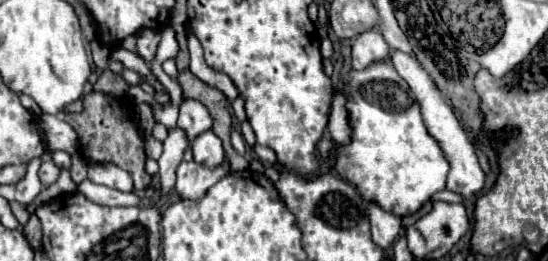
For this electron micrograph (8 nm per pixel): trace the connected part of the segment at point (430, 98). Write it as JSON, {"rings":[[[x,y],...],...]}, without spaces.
{"rings":[[[392,52],[392,62],[394,62],[398,74],[408,82],[412,94],[416,96],[416,100],[418,100],[418,104],[420,104],[420,108],[422,108],[422,116],[424,116],[424,122],[426,122],[426,126],[428,126],[428,132],[440,142],[444,156],[450,156],[450,174],[448,174],[448,184],[446,184],[446,188],[452,190],[452,192],[456,192],[456,194],[460,194],[462,198],[472,198],[472,196],[476,196],[476,194],[482,190],[482,186],[484,186],[484,172],[482,172],[482,168],[480,168],[480,164],[478,164],[478,158],[476,158],[476,154],[474,154],[474,148],[472,148],[472,144],[470,144],[470,140],[468,140],[464,128],[460,126],[458,118],[456,118],[454,112],[444,104],[444,98],[442,98],[440,92],[434,88],[430,76],[422,70],[422,66],[420,66],[414,58],[410,58],[410,56],[404,54],[404,52]]]}

